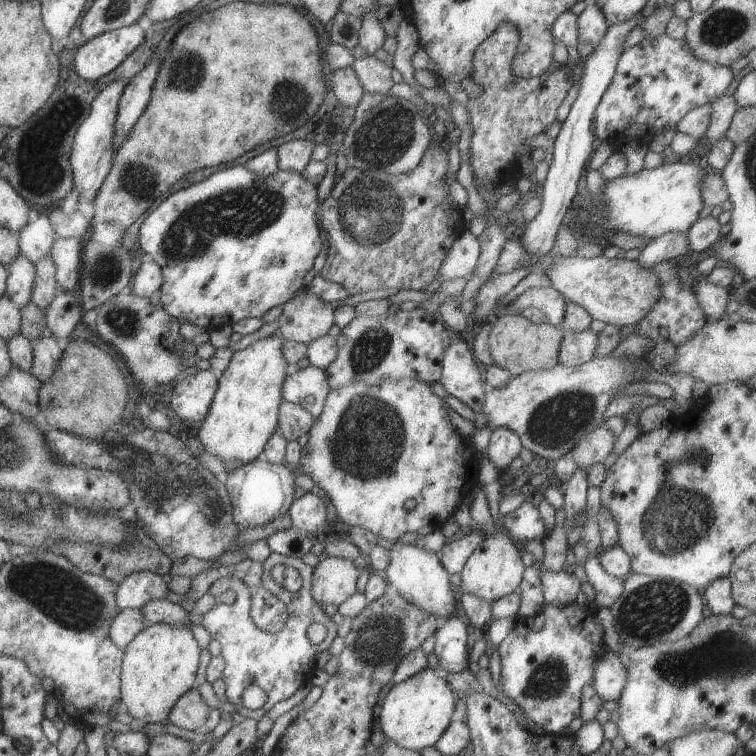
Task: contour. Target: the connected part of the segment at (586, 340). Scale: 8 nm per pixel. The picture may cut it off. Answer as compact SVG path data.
M591 329L581 332L564 331L559 344L557 364L579 366L593 358L597 348L597 336Z

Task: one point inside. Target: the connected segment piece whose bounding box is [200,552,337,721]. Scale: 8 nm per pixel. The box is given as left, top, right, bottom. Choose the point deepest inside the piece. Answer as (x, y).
(279, 663)

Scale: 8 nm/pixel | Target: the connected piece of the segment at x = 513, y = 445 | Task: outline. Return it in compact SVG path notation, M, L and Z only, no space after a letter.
M495 428L489 437L486 457L500 474L508 470L509 463L521 450L519 437L508 428Z

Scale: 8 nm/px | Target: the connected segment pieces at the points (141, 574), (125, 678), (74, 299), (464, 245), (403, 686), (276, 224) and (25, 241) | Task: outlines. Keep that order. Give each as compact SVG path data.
M135 571L119 582L115 604L120 610L140 609L149 600L165 599L168 584L162 576L149 571Z
M152 624L141 630L123 651L120 666L121 709L142 724L165 724L173 704L193 686L200 646L185 626Z
M57 289L55 298L44 310L46 328L49 335L55 340L58 338L69 339L75 325L82 322L83 310L80 295L77 292L63 292Z
M463 230L451 244L447 256L443 258L437 274L442 280L471 276L480 253L478 240L467 230Z
M427 666L407 680L394 684L385 694L378 716L381 732L397 747L421 751L425 746L433 746L449 726L457 699L458 694L442 674Z
M236 165L230 168L219 170L209 175L204 180L193 183L187 188L182 188L163 200L157 208L147 214L138 229L138 242L141 250L151 256L152 261L161 268L161 282L159 305L163 310L180 323L189 323L199 326L206 326L206 329L221 328L225 325L239 322L243 318L261 318L267 310L287 302L295 292L303 290L303 277L307 270L311 270L315 256L322 247L322 236L318 227L318 218L315 217L315 210L318 209L316 186L309 180L303 180L298 172L284 171L277 169L271 176L253 176L243 165Z
M39 212L37 220L28 222L18 232L18 247L23 256L35 264L50 256L51 246L57 238L51 222L45 212Z

